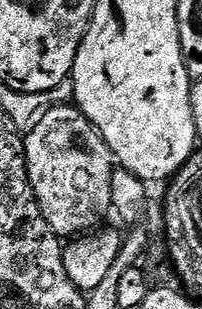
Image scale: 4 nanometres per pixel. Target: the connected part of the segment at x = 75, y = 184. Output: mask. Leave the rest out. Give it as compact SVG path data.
M73 105L54 107L44 115L34 130L25 135L24 152L27 158L28 177L36 200L47 219L47 224L61 238L72 238L92 229L108 212L113 200L113 174L115 156L98 134L97 128Z

